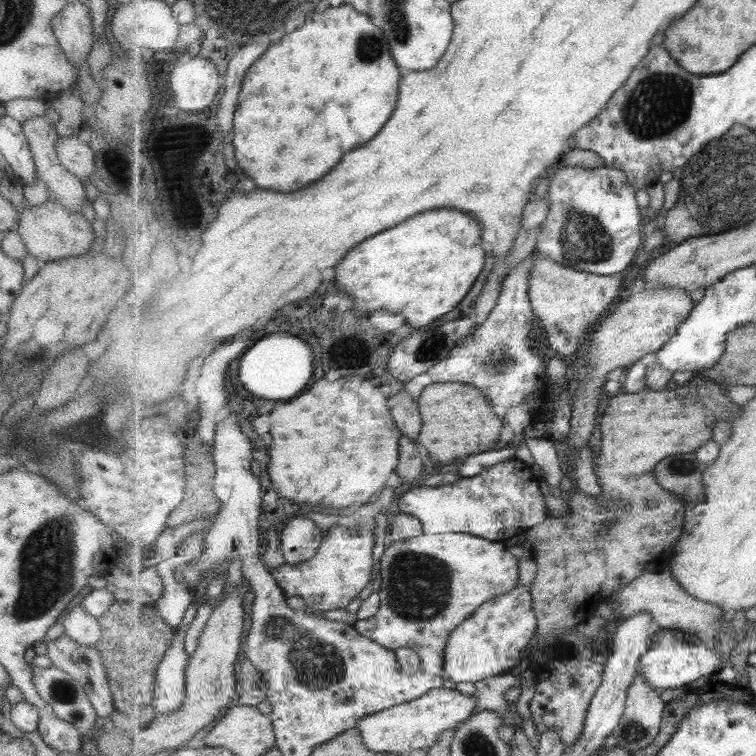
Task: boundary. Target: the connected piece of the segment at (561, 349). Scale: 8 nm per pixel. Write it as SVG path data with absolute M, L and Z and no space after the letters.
M536 252L530 278L530 299L535 314L546 328L547 350L566 360L579 352L579 340L584 336L589 340L599 318L615 306L613 300L621 292L621 279L619 275L603 276L567 268Z

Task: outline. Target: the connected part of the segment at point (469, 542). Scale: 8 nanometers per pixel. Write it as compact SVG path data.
M423 533L423 536L391 546L383 556L380 575L381 608L374 617L357 620L355 627L363 636L371 637L371 640L392 651L397 648L412 648L419 653L425 674L441 677L445 674L446 648L455 629L483 604L519 586L519 559L509 552L509 547L502 541L487 540L467 533Z

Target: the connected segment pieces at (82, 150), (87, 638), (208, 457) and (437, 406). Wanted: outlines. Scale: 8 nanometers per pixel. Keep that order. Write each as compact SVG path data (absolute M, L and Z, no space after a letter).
M58 137L55 150L59 164L81 180L91 179L94 171L93 151L77 137Z
M77 605L63 616L61 624L65 636L88 649L101 636L101 627L97 617L90 615L81 605Z
M191 435L187 442L193 449L194 459L187 468L186 496L179 507L170 515L167 526L181 526L203 517L217 516L222 503L214 492L216 465L214 452Z
M432 384L423 391L419 405L423 414L421 442L435 458L441 456L441 462L445 462L441 465L450 465L462 461L461 458L489 450L503 430L503 420L493 412L487 395L472 384Z

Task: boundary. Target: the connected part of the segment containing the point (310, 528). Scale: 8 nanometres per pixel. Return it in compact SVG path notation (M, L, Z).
M303 515L289 520L282 531L280 549L289 566L299 566L318 553L323 541L323 530Z

